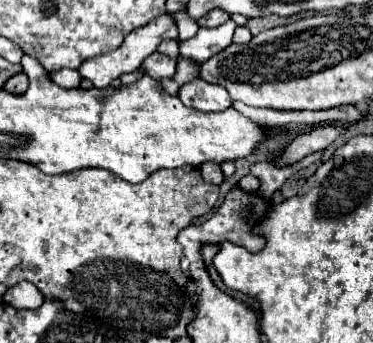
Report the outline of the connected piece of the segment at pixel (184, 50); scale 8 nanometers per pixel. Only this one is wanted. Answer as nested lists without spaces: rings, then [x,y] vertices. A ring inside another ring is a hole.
[[[226,21],[224,25],[212,27],[212,29],[200,27],[196,37],[180,43],[180,55],[194,59],[198,63],[204,63],[206,59],[220,53],[222,49],[226,49],[232,43],[232,35],[234,35],[236,27],[238,25],[234,21]]]

